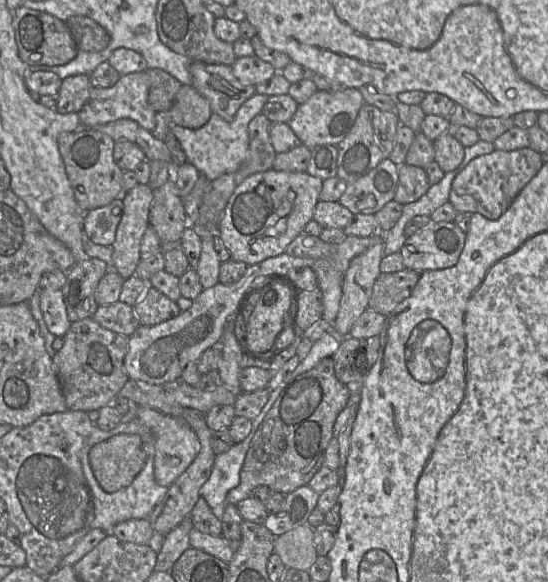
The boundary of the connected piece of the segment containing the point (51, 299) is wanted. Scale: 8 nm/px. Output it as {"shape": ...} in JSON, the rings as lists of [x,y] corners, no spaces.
{"shape":[[[41,289],[40,308],[48,330],[56,337],[64,337],[71,326],[62,289]]]}

